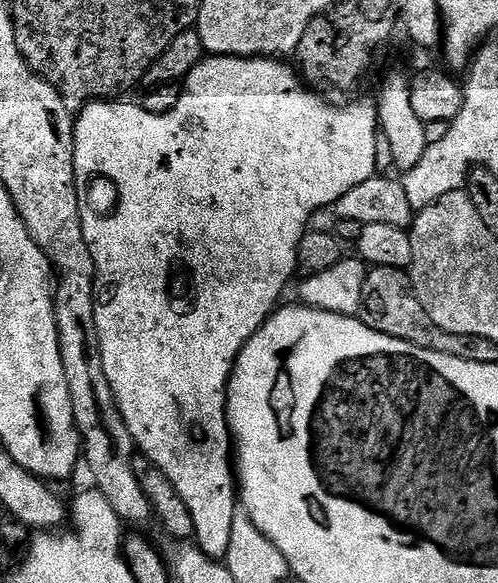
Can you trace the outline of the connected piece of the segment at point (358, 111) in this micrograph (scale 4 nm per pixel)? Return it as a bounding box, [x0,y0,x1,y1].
[73,54,379,562]

